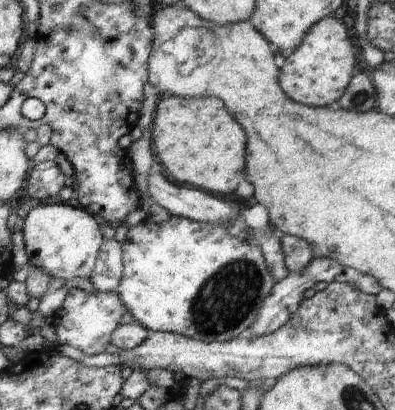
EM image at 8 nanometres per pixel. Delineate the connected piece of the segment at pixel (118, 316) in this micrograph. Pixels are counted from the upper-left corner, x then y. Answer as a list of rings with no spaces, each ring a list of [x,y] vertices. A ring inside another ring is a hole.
[[[79,287],[72,288],[68,291],[62,307],[53,315],[58,341],[62,345],[67,344],[80,349],[86,355],[107,353],[108,345],[113,343],[113,335],[122,325],[120,321],[128,311],[118,292],[106,293],[95,288],[95,292],[91,293]]]

